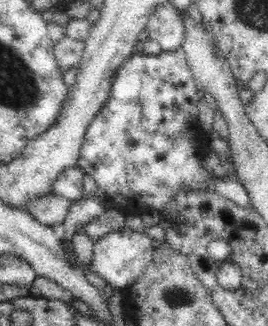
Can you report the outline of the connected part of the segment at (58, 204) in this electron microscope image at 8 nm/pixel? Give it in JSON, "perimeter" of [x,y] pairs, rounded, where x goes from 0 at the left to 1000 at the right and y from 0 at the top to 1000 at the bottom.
{"perimeter":[[[172,589],[157,601],[119,601],[82,620],[97,641],[142,681],[179,693],[213,693],[235,681],[254,650],[265,613]]]}

